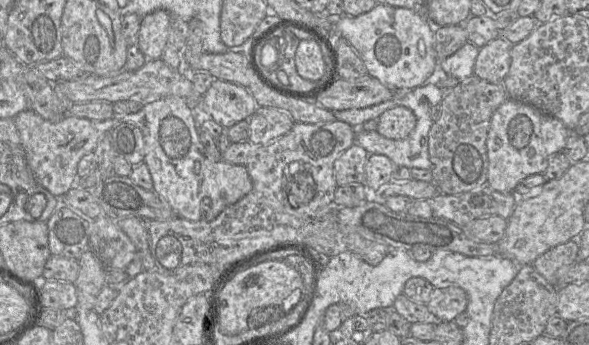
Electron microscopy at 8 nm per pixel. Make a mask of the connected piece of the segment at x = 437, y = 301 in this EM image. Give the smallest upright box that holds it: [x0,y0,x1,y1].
[426,287,467,322]

